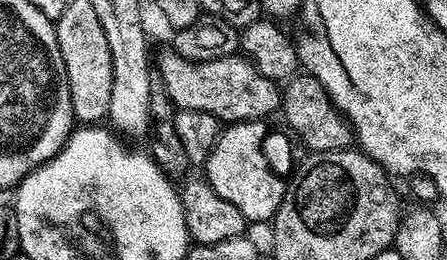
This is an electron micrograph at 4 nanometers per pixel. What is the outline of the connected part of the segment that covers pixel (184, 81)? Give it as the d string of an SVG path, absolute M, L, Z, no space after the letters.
M166 51L161 57L159 81L178 110L206 112L226 124L265 119L268 113L276 109L278 112L283 105L283 93L278 82L259 75L253 64L241 55L214 61L187 61L178 53Z

